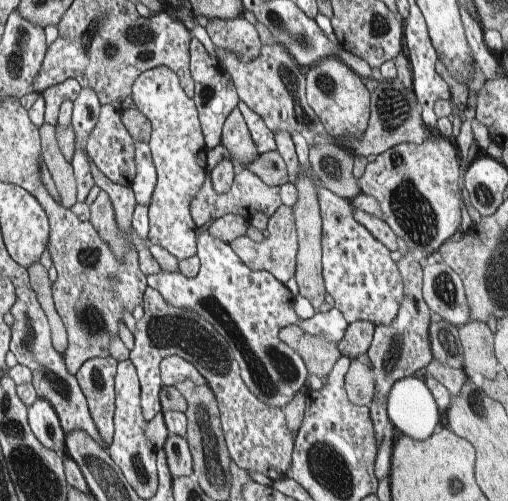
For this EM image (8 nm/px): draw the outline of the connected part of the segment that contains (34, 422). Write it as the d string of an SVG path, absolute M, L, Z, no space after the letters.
M37 398L28 409L29 425L36 438L57 454L65 454L66 436L61 429L52 405L43 398Z

